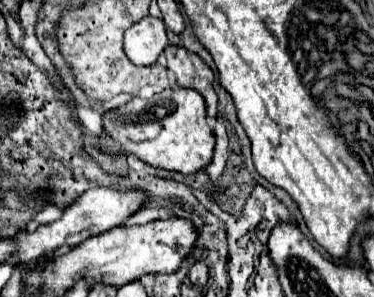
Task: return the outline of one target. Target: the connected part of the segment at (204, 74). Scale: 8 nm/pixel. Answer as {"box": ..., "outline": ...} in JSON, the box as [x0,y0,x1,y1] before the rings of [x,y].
{"box":[166,46,218,118],"outline":[[[166,46],[166,66],[170,72],[174,72],[178,86],[182,88],[192,88],[200,92],[206,100],[206,110],[210,118],[216,118],[216,104],[218,96],[212,88],[214,74],[212,70],[202,62],[200,56],[190,54],[182,46]]]}

